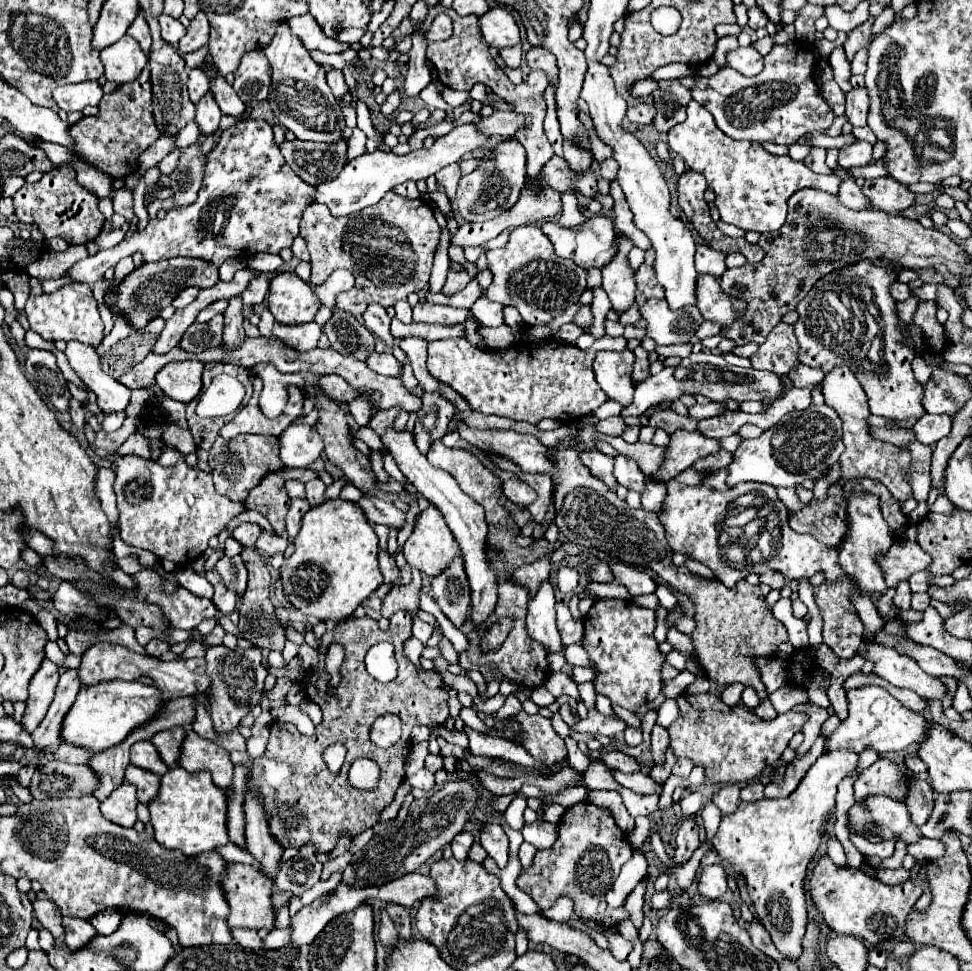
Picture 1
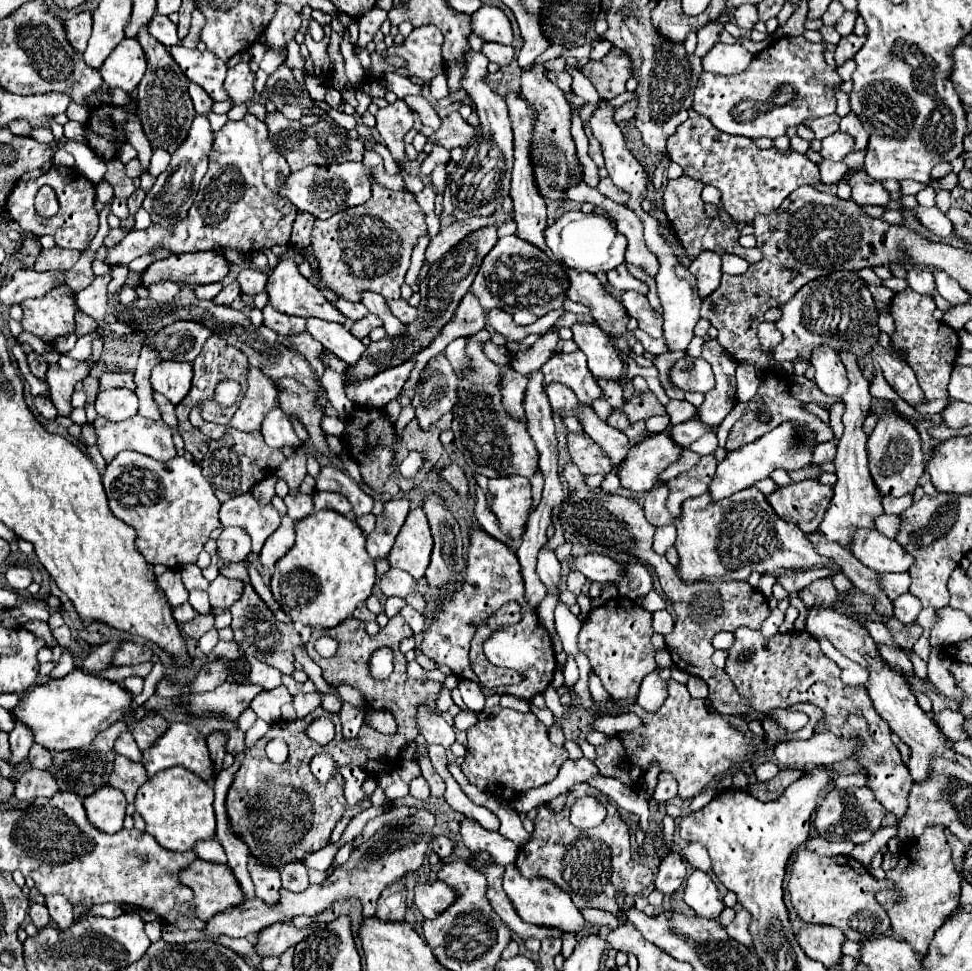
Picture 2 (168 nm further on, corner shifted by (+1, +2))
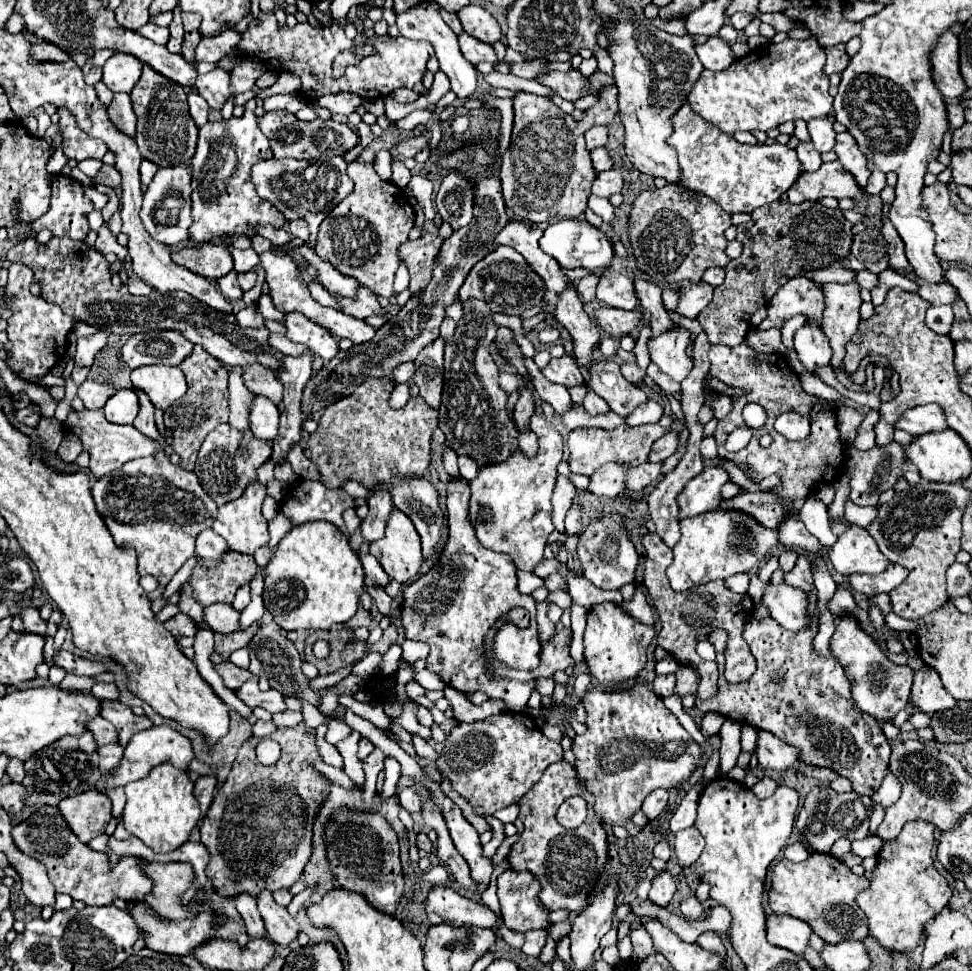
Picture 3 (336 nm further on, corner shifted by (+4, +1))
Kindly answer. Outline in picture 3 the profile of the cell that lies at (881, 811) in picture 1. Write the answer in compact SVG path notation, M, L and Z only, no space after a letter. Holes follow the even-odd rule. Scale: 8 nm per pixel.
M816 786L808 792L804 806L798 812L796 828L816 848L816 852L828 852L838 838L848 838L850 842L866 838L870 814L872 814L872 800L868 796L858 796L856 792L838 794L830 786Z

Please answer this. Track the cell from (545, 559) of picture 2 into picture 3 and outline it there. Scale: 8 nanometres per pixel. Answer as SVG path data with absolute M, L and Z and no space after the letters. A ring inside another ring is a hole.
M538 412L530 420L530 428L534 428L534 434L538 436L538 454L526 456L520 448L514 450L506 460L492 462L480 468L478 476L470 480L470 524L474 526L476 538L480 544L488 550L508 554L518 570L532 570L542 558L546 548L546 538L554 532L552 524L552 490L554 490L554 478L556 478L556 466L562 460L562 436L552 428L552 424Z

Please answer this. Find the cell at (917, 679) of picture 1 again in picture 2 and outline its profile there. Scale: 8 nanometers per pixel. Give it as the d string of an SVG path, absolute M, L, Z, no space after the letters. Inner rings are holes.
M813 607L809 609L807 617L807 633L811 633L815 639L827 637L843 655L847 655L851 661L859 663L861 667L869 669L867 657L873 657L877 661L883 661L887 667L893 667L887 663L873 639L869 639L869 633L865 627L857 623L857 619L837 613L829 607Z

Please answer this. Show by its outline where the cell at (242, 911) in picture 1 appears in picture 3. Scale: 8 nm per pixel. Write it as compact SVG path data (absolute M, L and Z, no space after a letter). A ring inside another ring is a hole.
M140 858L140 868L142 872L146 872L146 876L152 880L152 890L144 896L144 902L156 910L158 914L162 916L170 916L172 920L176 918L182 918L182 916L196 916L200 912L200 908L194 908L194 902L188 904L188 908L184 910L184 906L180 904L180 896L192 886L192 880L194 880L194 874L192 874L192 866L188 862L148 862L144 858Z

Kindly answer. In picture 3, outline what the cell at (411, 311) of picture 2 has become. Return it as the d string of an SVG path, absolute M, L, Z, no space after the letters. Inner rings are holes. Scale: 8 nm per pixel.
M360 286L356 290L356 296L354 298L346 298L346 296L336 296L338 298L338 304L340 304L340 312L348 314L348 316L354 316L354 318L368 318L372 314L382 314L382 316L388 316L388 312L378 304L374 292L370 292L368 288Z

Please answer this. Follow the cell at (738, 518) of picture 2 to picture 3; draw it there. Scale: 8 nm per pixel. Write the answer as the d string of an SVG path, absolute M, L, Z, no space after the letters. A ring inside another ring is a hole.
M714 510L698 518L686 518L682 522L682 538L672 548L674 560L666 570L670 588L674 592L684 592L710 580L724 580L732 574L748 572L760 560L768 558L774 546L778 546L778 534L762 528L756 520L750 520L750 516L742 516L742 512Z

